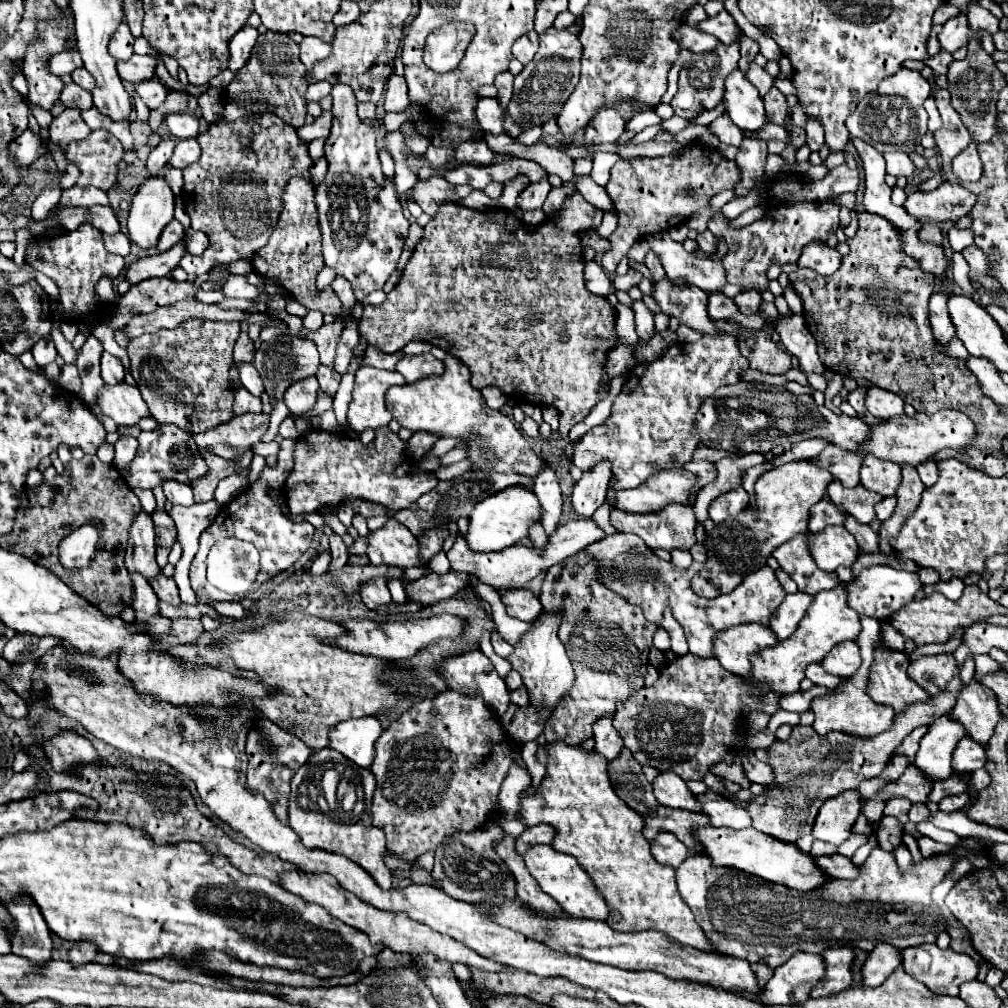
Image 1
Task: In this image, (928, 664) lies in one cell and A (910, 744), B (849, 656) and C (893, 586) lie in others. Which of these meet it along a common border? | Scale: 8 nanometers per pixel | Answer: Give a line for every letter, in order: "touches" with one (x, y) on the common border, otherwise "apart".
A: apart
B: apart
C: apart

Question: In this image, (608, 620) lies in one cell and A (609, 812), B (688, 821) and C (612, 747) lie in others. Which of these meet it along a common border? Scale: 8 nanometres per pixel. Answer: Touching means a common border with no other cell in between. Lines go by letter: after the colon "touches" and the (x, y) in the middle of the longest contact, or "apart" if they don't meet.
A: touches (564, 742)
B: apart
C: touches (595, 721)

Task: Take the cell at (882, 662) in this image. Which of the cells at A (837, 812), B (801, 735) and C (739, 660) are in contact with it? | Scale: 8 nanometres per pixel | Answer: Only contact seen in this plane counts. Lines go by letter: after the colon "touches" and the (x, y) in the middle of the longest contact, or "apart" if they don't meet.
A: apart
B: touches (914, 703)
C: apart

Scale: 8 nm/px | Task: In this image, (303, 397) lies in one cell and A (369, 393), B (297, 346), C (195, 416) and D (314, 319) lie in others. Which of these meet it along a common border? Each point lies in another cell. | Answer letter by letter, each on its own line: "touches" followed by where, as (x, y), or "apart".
A: apart
B: touches (294, 383)
C: apart
D: apart

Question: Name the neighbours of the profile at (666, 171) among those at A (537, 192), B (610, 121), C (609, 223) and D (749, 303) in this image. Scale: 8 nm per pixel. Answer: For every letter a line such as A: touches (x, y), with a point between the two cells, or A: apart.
A: apart
B: apart
C: touches (616, 226)
D: apart

